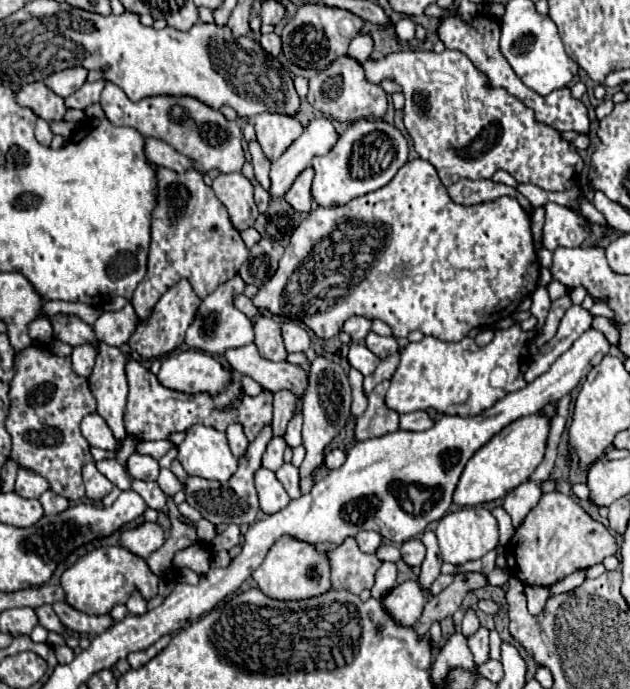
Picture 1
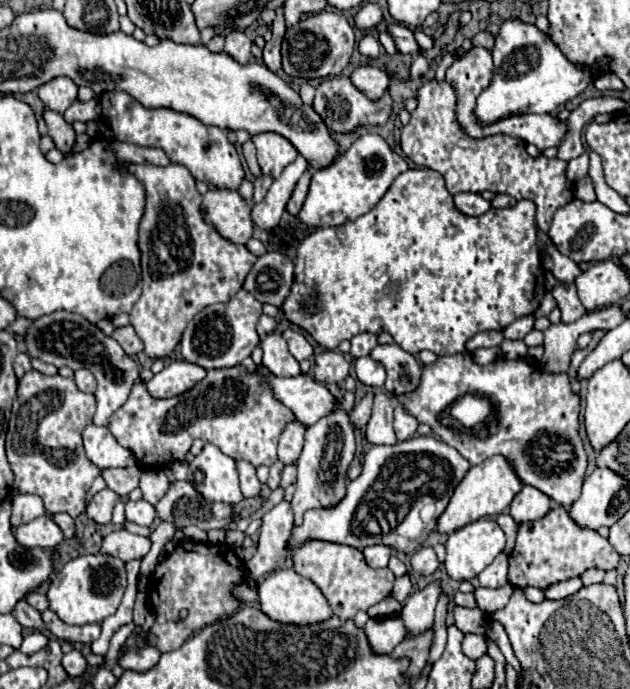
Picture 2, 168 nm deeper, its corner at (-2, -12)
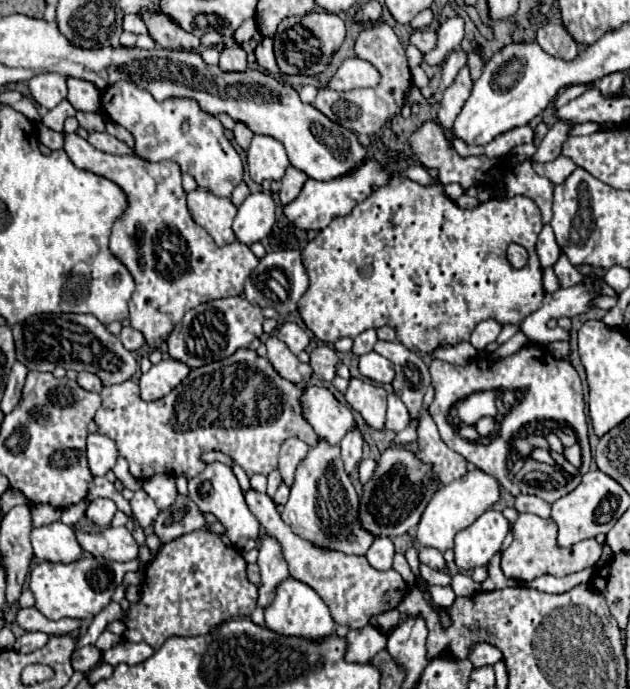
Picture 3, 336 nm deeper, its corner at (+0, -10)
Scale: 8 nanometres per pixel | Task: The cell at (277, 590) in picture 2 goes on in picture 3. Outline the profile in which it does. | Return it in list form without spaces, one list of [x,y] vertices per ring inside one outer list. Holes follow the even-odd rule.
[[[285,578],[283,582],[277,584],[275,588],[275,598],[273,602],[265,608],[265,626],[275,630],[277,634],[287,634],[287,636],[303,636],[303,638],[325,638],[331,634],[337,624],[333,622],[327,604],[319,598],[311,586],[295,580],[295,578]]]

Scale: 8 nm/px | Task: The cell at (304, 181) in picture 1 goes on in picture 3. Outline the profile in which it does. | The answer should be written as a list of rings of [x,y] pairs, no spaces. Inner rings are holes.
[[[293,166],[287,168],[287,174],[283,176],[281,190],[279,190],[279,200],[281,200],[283,206],[289,204],[289,202],[293,202],[299,196],[305,180],[307,180],[307,174],[305,172],[301,172],[301,170],[293,168]]]

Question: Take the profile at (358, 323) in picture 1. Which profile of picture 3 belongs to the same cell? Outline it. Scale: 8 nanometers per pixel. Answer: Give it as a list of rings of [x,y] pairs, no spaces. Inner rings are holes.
[[[365,330],[365,332],[361,332],[361,334],[353,340],[353,348],[351,348],[351,352],[357,354],[357,356],[367,354],[367,352],[373,350],[375,342],[377,342],[377,334],[375,334],[375,330]]]

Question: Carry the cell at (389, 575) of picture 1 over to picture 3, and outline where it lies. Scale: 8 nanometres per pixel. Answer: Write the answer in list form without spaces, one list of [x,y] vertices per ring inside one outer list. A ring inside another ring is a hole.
[[[393,608],[389,612],[381,612],[375,618],[371,618],[371,624],[379,626],[379,630],[383,630],[383,632],[391,632],[399,624],[399,620],[401,620],[401,614],[397,608]]]

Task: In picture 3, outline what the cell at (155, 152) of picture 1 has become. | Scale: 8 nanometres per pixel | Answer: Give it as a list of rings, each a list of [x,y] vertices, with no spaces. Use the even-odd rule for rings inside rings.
[[[91,132],[89,134],[89,144],[95,146],[97,150],[101,152],[107,152],[107,154],[135,154],[135,150],[127,144],[127,142],[121,142],[109,134],[103,134],[103,132]]]

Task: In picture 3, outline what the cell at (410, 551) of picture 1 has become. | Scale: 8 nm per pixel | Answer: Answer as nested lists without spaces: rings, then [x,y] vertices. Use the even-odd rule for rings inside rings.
[[[421,546],[419,548],[419,562],[423,562],[423,564],[427,564],[429,568],[433,568],[433,570],[445,570],[445,558],[443,558],[443,554],[439,552],[439,550],[435,550],[435,548],[425,548],[425,546]]]

